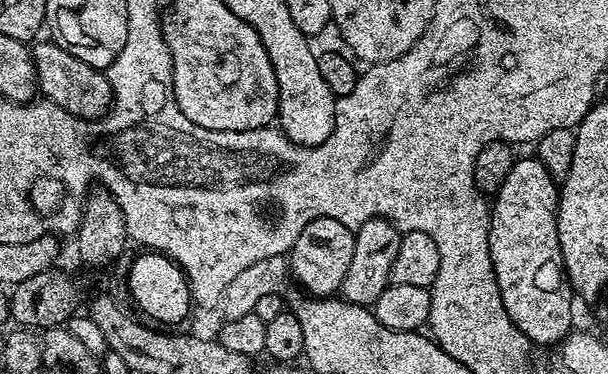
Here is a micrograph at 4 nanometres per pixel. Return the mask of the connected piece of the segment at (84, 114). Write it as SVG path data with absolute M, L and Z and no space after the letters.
M52 39L45 40L39 40L32 49L34 71L38 76L41 96L74 117L82 117L86 121L96 121L105 117L110 112L114 99L114 92L105 72L93 69L91 65L84 63L84 59L76 59L76 55L64 51Z

